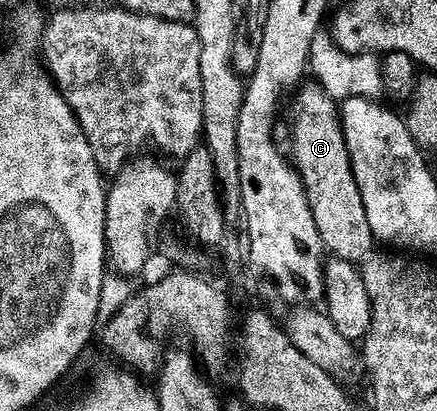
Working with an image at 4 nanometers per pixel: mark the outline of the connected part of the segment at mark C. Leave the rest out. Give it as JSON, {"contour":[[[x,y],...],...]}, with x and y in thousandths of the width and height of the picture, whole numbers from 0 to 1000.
{"contour":[[[700,200],[670,226],[673,380],[668,397],[705,482],[739,606],[778,633],[826,637],[858,611],[860,586],[833,521],[833,491],[805,423],[783,324],[778,263],[725,200]]]}

